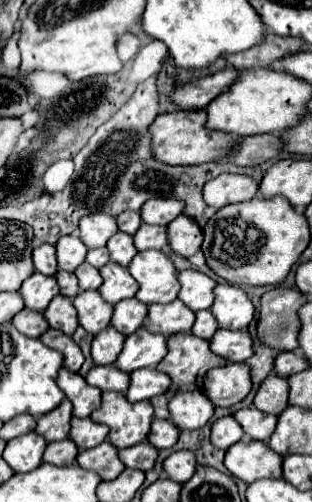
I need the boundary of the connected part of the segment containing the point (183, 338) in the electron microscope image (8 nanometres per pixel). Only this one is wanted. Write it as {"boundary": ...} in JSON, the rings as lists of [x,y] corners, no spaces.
{"boundary":[[[175,333],[167,339],[169,353],[157,367],[167,373],[173,381],[169,389],[169,397],[179,391],[195,391],[201,389],[203,377],[211,367],[221,367],[227,361],[215,355],[209,347],[209,341],[195,337],[193,333]]]}

